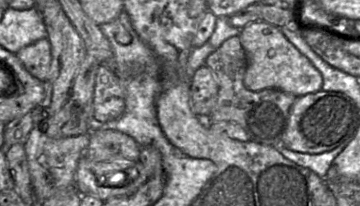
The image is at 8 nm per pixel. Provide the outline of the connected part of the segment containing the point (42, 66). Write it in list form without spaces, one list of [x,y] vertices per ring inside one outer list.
[[[47,37],[21,48],[16,56],[33,77],[47,80],[51,65],[51,45]]]

